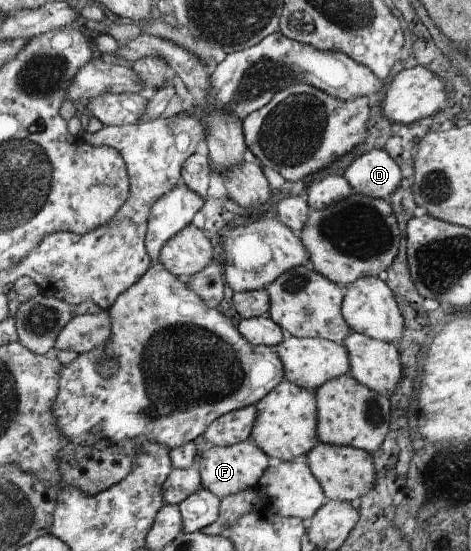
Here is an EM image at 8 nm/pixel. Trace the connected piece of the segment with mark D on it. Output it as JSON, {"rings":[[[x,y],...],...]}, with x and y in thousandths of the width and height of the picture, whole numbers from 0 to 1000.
{"rings":[[[783,269],[737,303],[728,316],[754,350],[790,359],[826,361],[854,334],[854,303],[815,270]]]}

